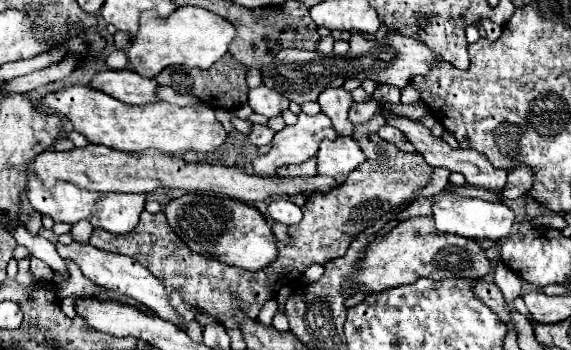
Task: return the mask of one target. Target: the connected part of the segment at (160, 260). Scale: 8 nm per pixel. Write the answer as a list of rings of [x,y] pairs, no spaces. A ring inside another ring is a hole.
[[[376,132],[369,134],[368,138],[376,144],[376,148],[380,148],[380,152],[384,152],[384,160],[368,160],[362,166],[358,166],[346,178],[346,182],[330,194],[316,194],[308,198],[302,206],[302,222],[298,222],[296,226],[288,226],[288,236],[292,238],[292,244],[278,240],[278,256],[272,264],[268,264],[268,268],[248,272],[190,252],[188,246],[184,246],[184,242],[168,226],[166,216],[162,212],[142,212],[138,226],[132,232],[120,236],[94,228],[90,244],[138,260],[168,288],[168,294],[178,290],[184,302],[188,302],[192,308],[208,312],[226,328],[240,328],[240,324],[236,324],[238,310],[244,310],[246,316],[254,320],[262,304],[274,298],[274,294],[282,286],[286,286],[286,282],[298,280],[310,264],[326,264],[328,260],[342,258],[350,246],[350,240],[358,232],[378,222],[388,210],[394,210],[398,204],[404,204],[412,194],[420,192],[428,184],[432,176],[432,166],[426,164],[426,160],[420,154],[406,154],[396,150]]]

